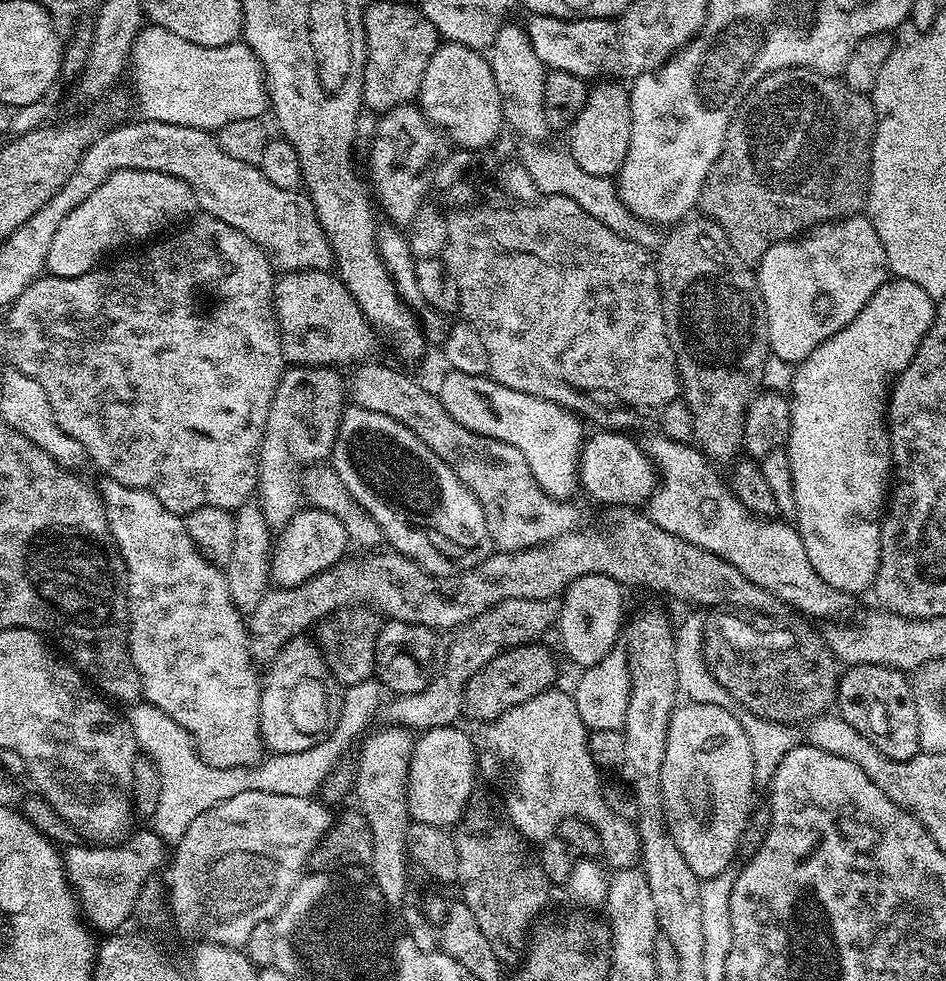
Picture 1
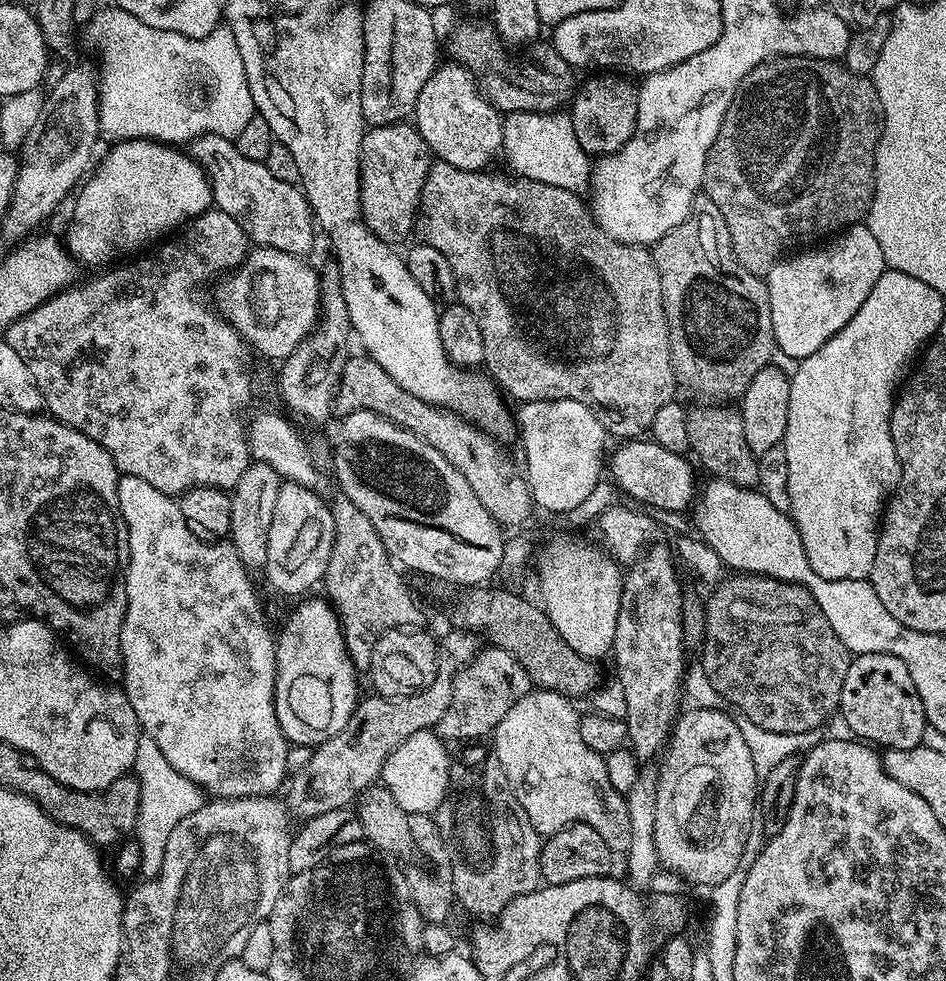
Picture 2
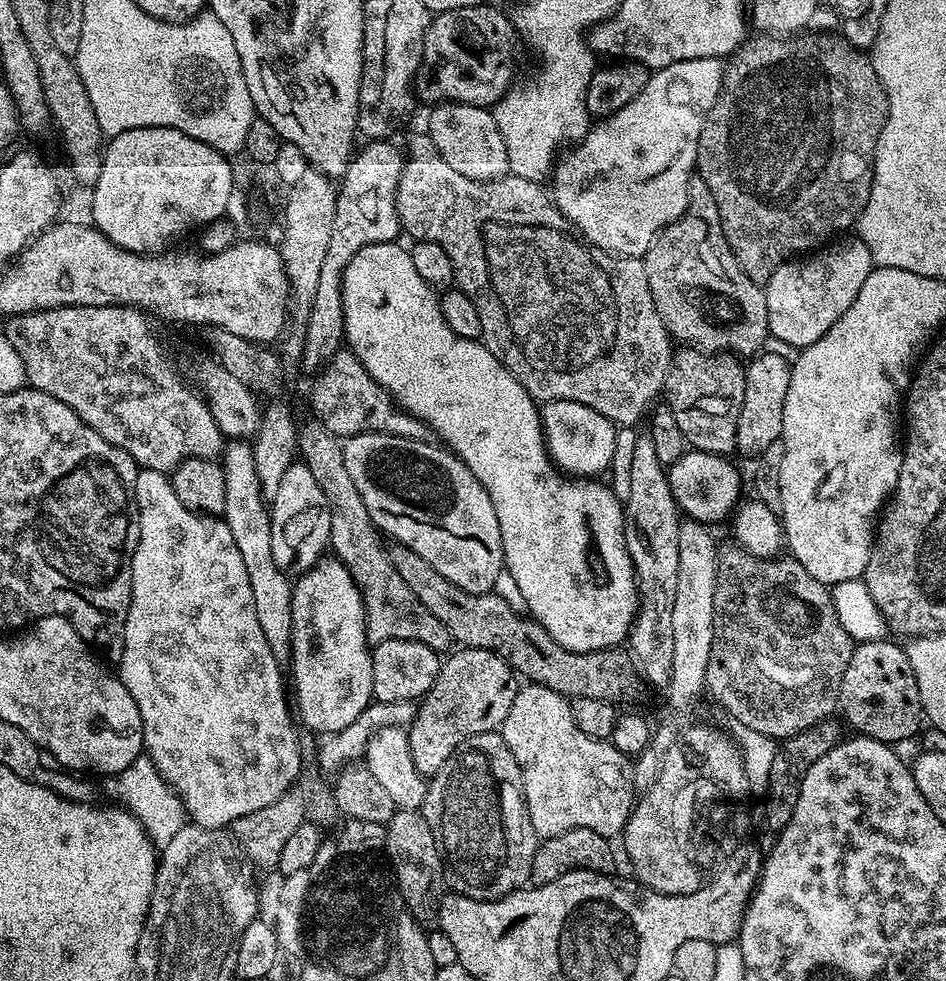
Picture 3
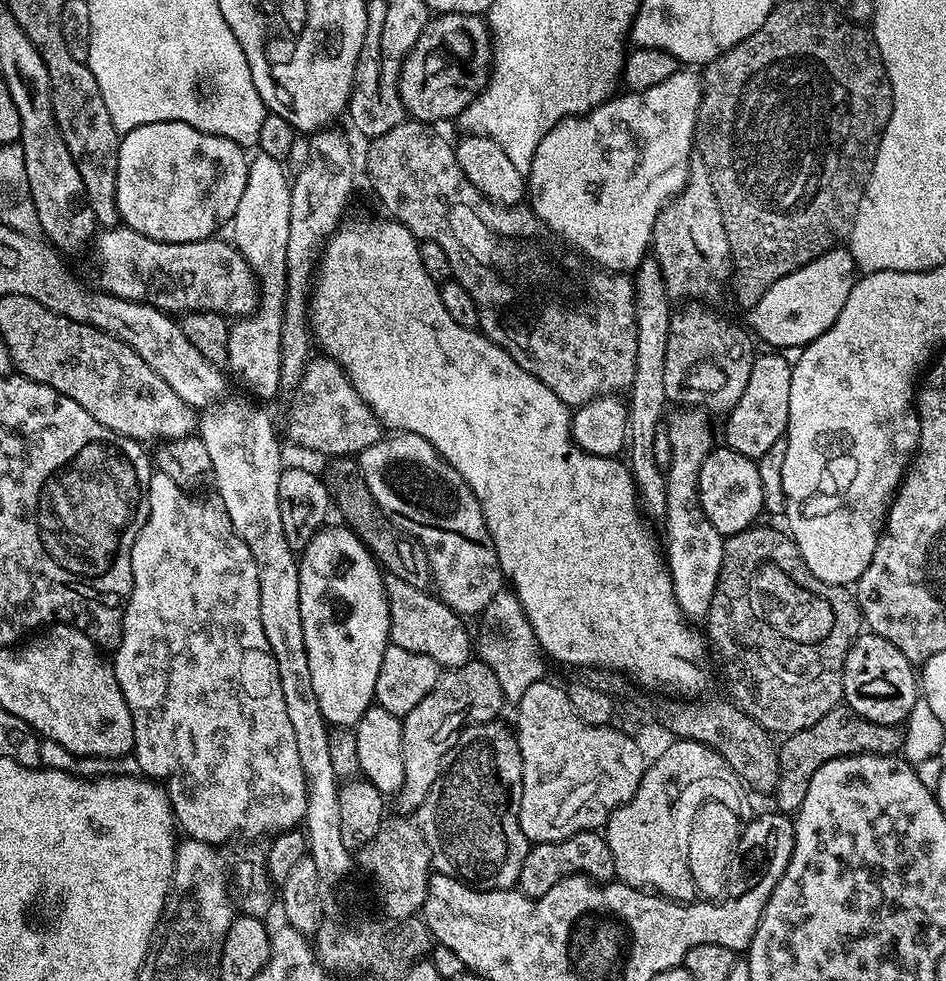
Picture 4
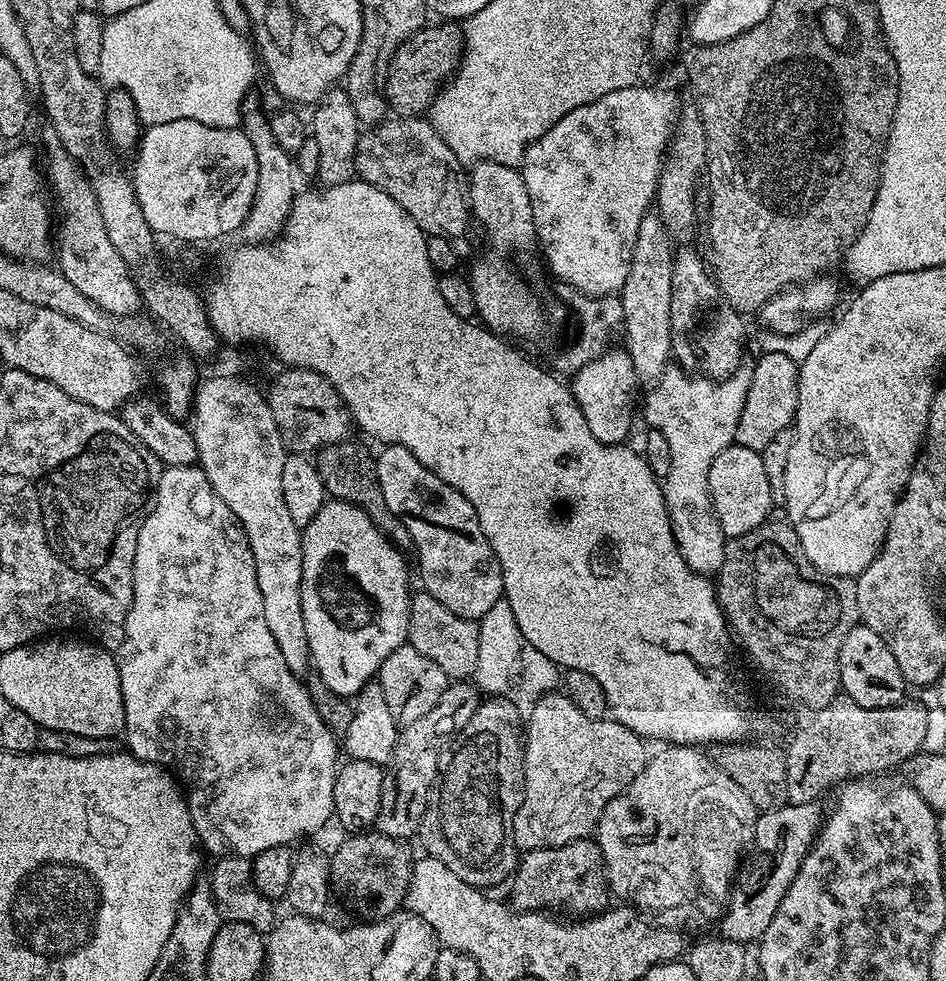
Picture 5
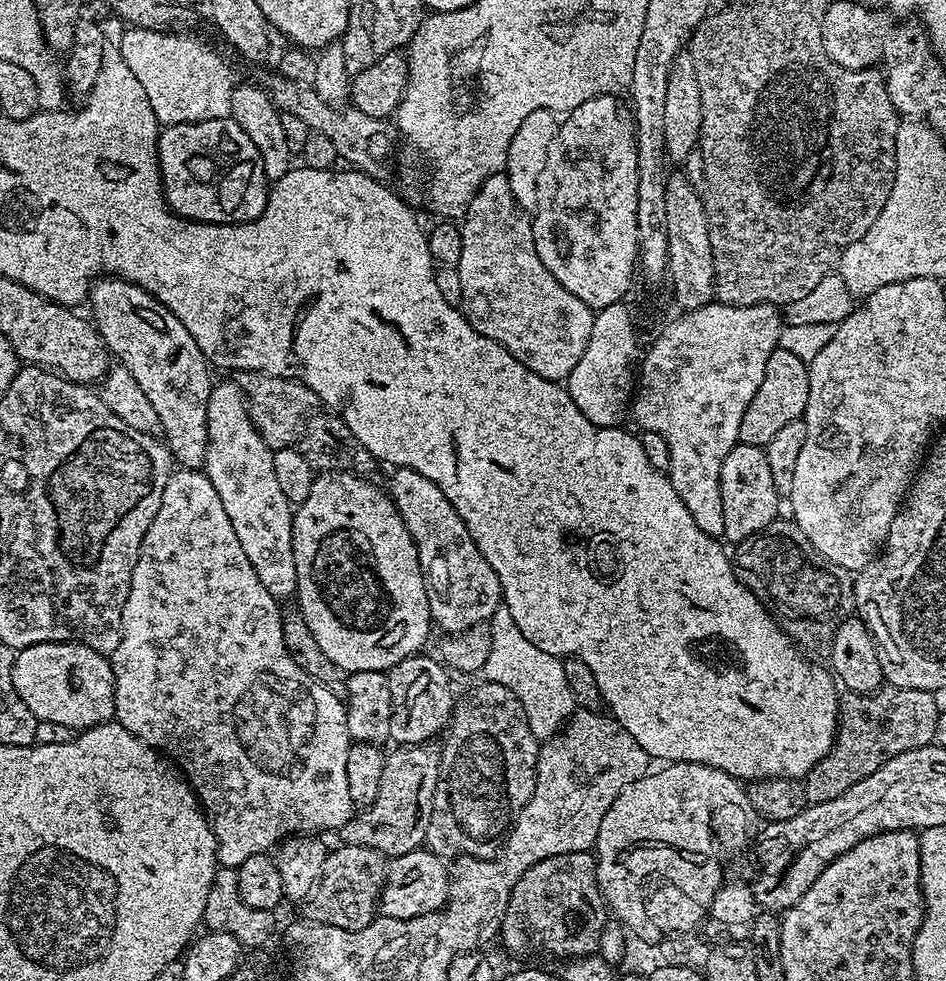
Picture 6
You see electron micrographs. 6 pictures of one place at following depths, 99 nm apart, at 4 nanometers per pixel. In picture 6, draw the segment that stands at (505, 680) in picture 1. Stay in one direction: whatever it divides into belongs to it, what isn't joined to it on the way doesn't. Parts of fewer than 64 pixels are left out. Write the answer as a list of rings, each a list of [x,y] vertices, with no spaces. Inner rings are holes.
[[[436,742],[427,744],[405,744],[393,747],[385,755],[382,766],[382,783],[378,785],[378,798],[369,808],[361,808],[340,828],[340,840],[354,846],[370,846],[385,858],[401,856],[417,851],[426,841],[426,826],[430,822],[430,810],[434,802],[434,790],[440,777],[440,749]]]

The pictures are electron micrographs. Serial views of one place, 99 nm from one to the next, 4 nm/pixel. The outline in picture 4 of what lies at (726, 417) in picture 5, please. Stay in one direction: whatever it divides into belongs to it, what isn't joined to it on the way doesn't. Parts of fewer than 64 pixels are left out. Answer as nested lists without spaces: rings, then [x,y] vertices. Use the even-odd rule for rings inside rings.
[[[692,406],[676,410],[671,416],[672,413],[667,417],[666,431],[672,457],[666,470],[666,514],[662,517],[664,532],[668,535],[666,563],[668,571],[672,573],[676,601],[685,617],[703,621],[714,598],[725,542],[725,537],[720,536],[714,526],[710,526],[710,518],[706,518],[698,494],[698,474],[702,462],[706,462],[714,447],[712,428],[708,425],[709,417]]]

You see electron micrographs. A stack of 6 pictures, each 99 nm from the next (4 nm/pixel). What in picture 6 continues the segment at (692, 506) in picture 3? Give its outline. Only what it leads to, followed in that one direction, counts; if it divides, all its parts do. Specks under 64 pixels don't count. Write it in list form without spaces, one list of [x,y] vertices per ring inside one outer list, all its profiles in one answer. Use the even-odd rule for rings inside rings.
[[[735,444],[722,462],[720,489],[725,541],[744,540],[747,536],[753,536],[755,532],[761,532],[777,519],[779,512],[776,511],[782,504],[782,497],[774,486],[774,477],[770,475],[770,462],[766,462],[764,448],[749,444]]]

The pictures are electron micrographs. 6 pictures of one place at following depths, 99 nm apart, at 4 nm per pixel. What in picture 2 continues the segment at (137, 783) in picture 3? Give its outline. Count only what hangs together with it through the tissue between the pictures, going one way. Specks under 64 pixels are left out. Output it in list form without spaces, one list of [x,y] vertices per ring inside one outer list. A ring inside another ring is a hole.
[[[141,735],[136,751],[134,775],[140,784],[140,809],[138,822],[134,829],[135,839],[140,846],[141,858],[139,875],[144,880],[154,880],[162,870],[162,858],[166,854],[166,842],[174,831],[174,826],[186,818],[186,814],[194,814],[206,802],[206,793],[190,778],[178,774],[174,766],[166,760],[166,754],[158,748],[158,742],[151,736]]]

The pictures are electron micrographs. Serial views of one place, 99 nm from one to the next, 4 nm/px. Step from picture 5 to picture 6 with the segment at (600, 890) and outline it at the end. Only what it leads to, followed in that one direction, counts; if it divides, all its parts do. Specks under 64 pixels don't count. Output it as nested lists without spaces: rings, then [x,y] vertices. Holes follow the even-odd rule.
[[[591,851],[547,856],[534,862],[518,878],[500,919],[498,940],[516,956],[527,952],[563,958],[590,956],[597,951],[609,917],[596,881],[596,857]]]

